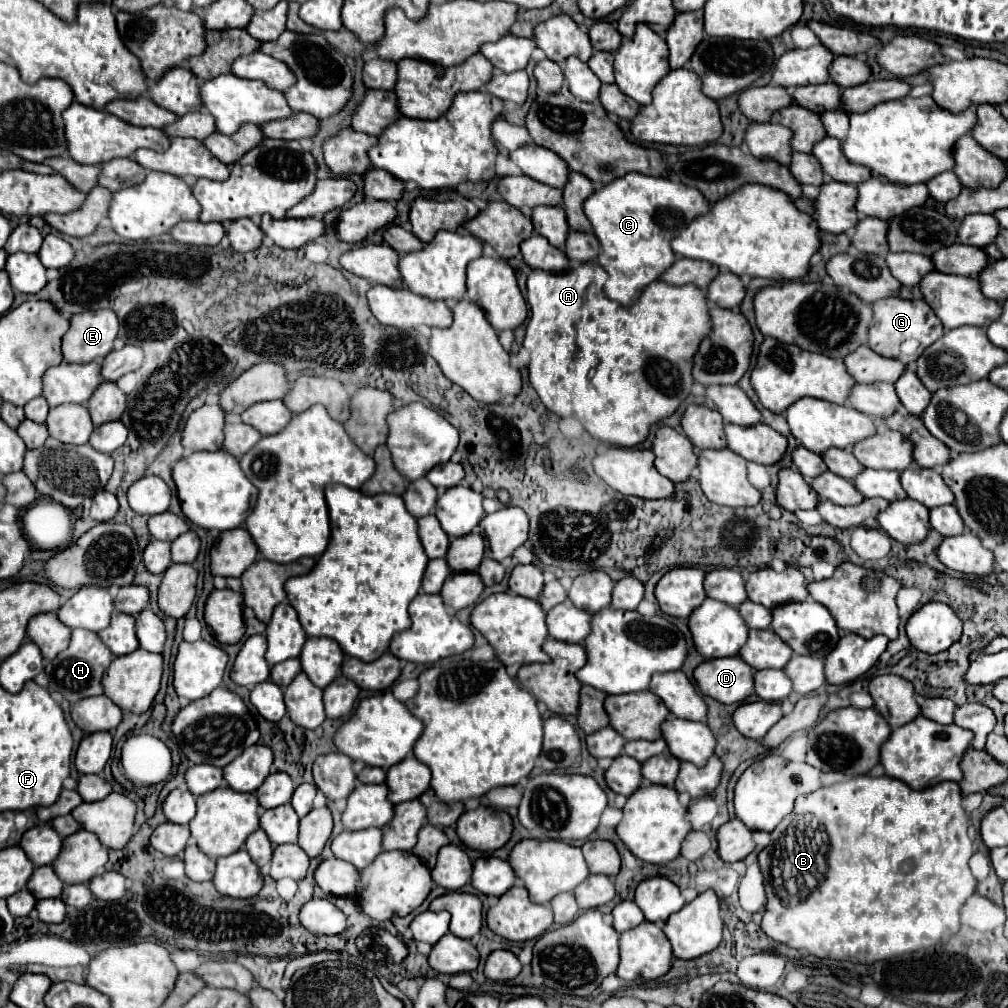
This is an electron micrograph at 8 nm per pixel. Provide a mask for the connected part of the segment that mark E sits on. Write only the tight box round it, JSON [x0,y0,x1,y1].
[63,310,119,362]

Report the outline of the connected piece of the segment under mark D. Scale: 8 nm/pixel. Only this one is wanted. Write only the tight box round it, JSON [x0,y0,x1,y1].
[693,656,753,704]

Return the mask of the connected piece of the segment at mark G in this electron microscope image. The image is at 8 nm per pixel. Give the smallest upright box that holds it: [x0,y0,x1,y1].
[869,298,945,364]

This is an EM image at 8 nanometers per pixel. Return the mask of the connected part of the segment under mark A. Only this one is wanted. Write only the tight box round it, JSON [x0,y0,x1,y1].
[523,262,713,448]

